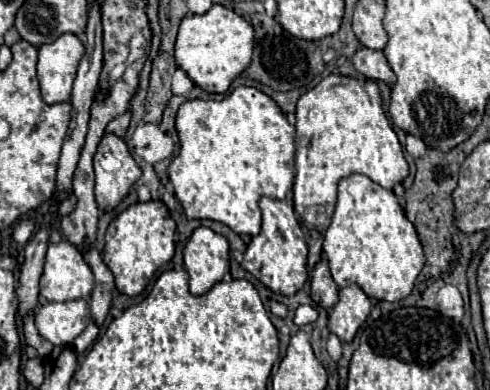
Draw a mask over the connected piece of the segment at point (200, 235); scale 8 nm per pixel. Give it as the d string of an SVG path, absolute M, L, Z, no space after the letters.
M199 226L191 234L191 238L189 238L187 246L185 246L183 256L185 256L185 270L189 272L189 286L191 286L191 292L195 296L205 294L229 270L229 242L227 242L225 236L213 232L207 226Z

